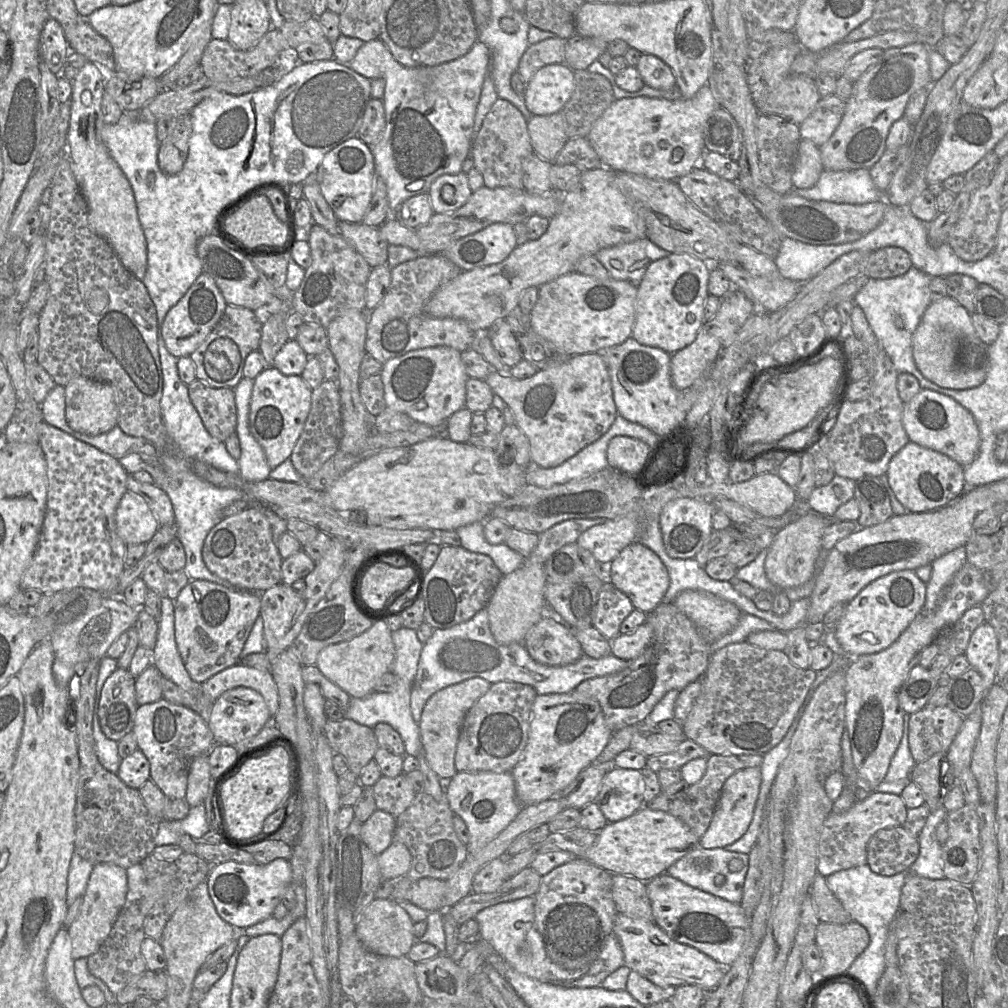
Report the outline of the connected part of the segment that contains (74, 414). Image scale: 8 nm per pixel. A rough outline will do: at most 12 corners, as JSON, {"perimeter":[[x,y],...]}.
{"perimeter":[[80,376],[64,388],[71,429],[118,425],[109,383]]}

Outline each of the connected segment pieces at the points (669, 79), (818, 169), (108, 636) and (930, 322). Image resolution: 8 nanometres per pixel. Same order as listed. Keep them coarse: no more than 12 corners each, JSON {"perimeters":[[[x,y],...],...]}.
{"perimeters":[[[642,53],[636,68],[644,85],[676,88],[672,69],[660,58]],[[798,146],[794,188],[810,188],[824,171],[819,146]],[[102,597],[51,634],[55,680],[102,660],[139,608]],[[933,300],[912,336],[925,378],[942,388],[980,386],[987,365],[957,361],[964,341],[983,345],[970,313]]]}

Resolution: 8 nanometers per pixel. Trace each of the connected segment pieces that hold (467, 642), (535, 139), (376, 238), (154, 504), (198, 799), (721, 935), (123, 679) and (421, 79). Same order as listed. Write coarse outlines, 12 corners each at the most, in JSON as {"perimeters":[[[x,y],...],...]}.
{"perimeters":[[[486,608],[434,629],[410,696],[414,721],[437,691],[479,677],[569,693],[626,669],[610,654],[564,666],[498,643]],[[561,111],[532,116],[534,153],[552,163],[569,140]],[[339,223],[340,234],[371,268],[387,264],[380,227]],[[133,475],[127,489],[140,495],[160,525],[175,523],[169,496]],[[208,755],[195,757],[188,769],[185,800],[204,804],[211,775]],[[663,873],[653,922],[728,967],[750,921],[740,904]],[[117,668],[102,689],[98,711],[116,742],[133,730],[135,682]],[[377,38],[348,65],[383,78],[372,146],[392,216],[462,171],[490,71],[477,41],[405,67]]]}

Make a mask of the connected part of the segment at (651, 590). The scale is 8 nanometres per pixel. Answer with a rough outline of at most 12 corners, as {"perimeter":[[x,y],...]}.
{"perimeter":[[640,541],[607,565],[607,580],[644,613],[670,585],[659,556]]}

